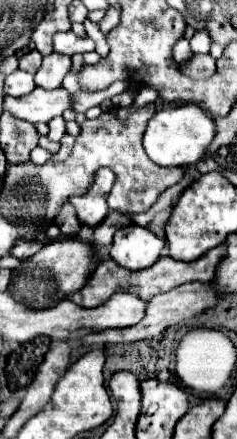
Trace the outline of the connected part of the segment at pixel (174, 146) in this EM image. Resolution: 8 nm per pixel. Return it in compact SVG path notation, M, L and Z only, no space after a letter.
M179 105L157 111L149 121L143 137L143 149L149 159L161 167L185 167L200 161L215 137L215 121L197 105Z

